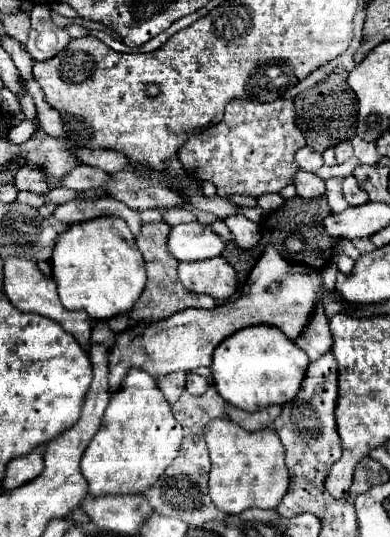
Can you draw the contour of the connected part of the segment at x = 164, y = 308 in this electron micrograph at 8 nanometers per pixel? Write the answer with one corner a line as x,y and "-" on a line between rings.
161,221
161,223
143,223
143,227
137,235
137,247
145,257
147,285
145,285
139,301
135,303
135,309
131,309
131,313
127,313
127,317
115,317
115,321
107,321
107,325
115,333
123,333
123,329
127,329
127,325
135,325
135,321
159,321
159,319
169,317
171,313
183,311
187,307
197,307
197,305
205,307
205,309
215,307
213,297
191,293
181,285
179,275
177,275
179,261
175,261
175,257
171,257
171,253
167,253
167,233
169,231
171,231
171,225
165,223
165,221

